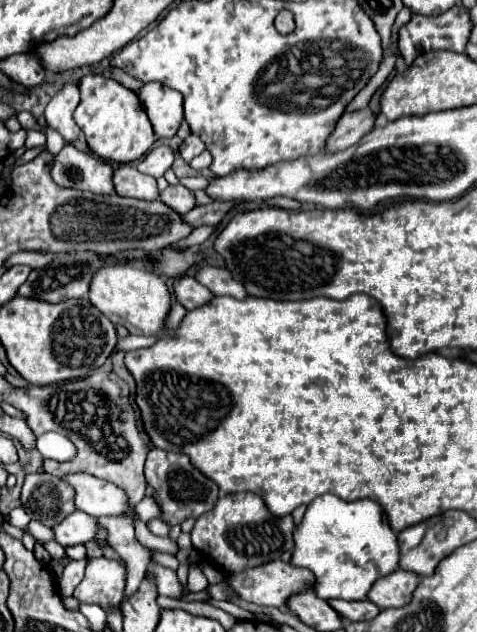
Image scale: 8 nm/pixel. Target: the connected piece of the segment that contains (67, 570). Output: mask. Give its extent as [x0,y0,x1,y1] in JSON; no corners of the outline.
[58,560,86,600]

